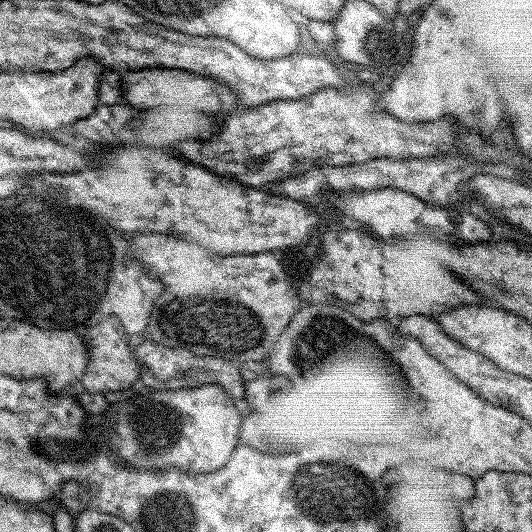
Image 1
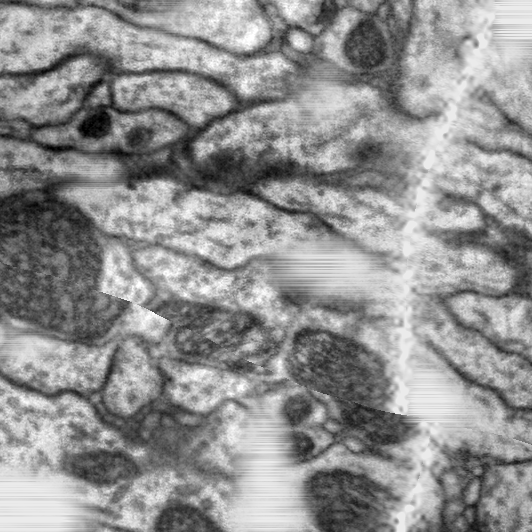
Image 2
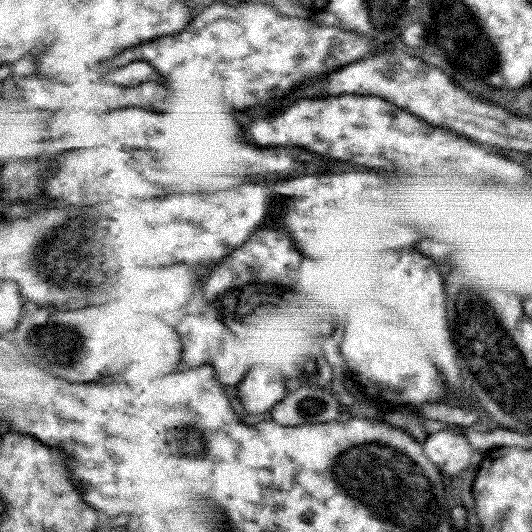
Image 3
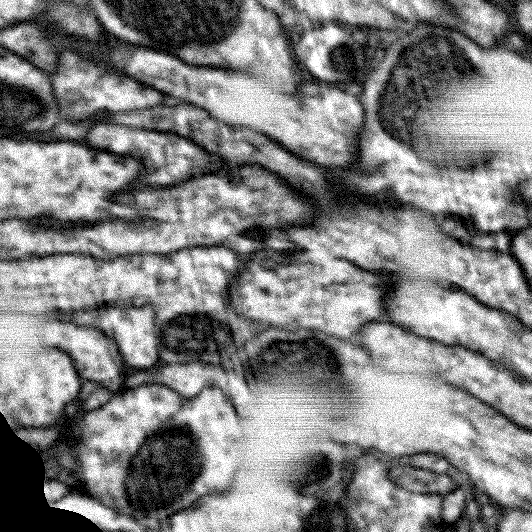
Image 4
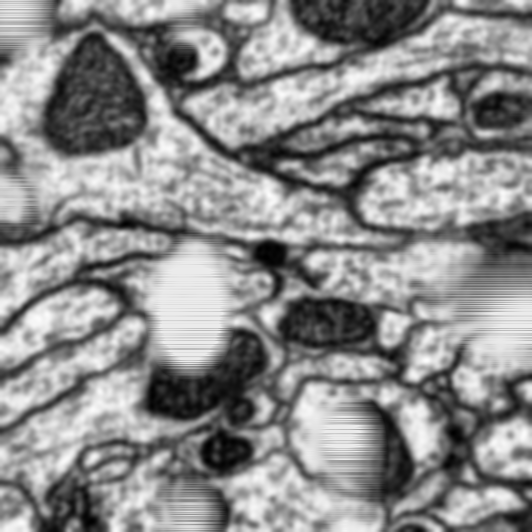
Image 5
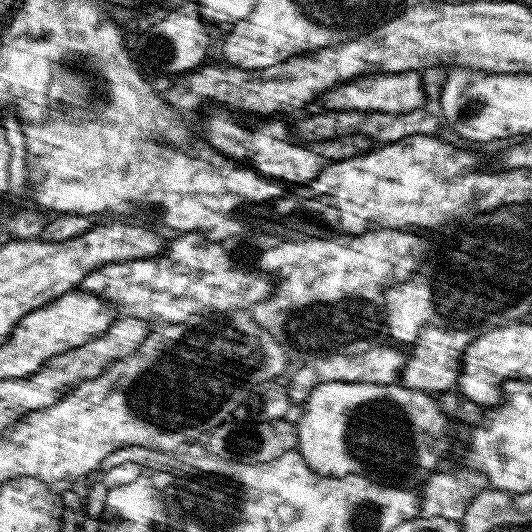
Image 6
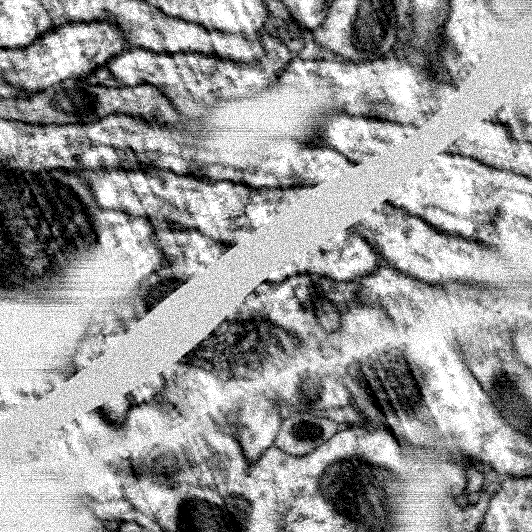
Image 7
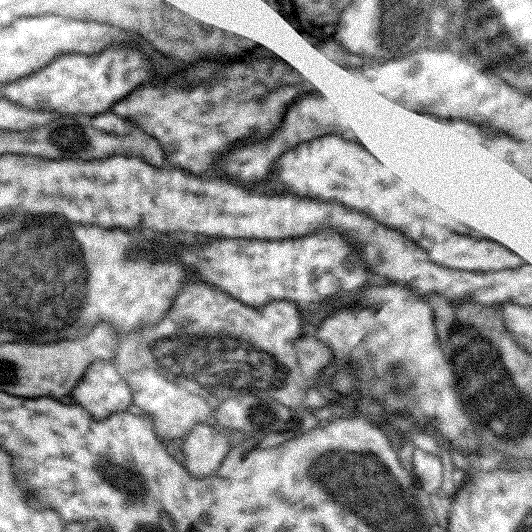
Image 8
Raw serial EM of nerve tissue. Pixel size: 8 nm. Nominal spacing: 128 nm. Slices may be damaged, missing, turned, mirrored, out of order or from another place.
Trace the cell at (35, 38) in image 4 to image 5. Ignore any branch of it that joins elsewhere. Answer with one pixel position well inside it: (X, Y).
(462, 81)

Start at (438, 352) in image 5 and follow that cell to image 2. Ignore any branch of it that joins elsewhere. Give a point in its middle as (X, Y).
(134, 382)

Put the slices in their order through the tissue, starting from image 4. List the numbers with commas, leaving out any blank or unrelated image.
4, 5, 6, 1, 2, 7, 8, 3

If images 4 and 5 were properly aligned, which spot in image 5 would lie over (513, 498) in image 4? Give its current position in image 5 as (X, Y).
(22, 490)

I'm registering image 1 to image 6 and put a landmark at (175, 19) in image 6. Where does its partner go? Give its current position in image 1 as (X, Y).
(356, 19)

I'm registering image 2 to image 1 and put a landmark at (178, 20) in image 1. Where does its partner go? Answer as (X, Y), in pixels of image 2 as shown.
(158, 27)

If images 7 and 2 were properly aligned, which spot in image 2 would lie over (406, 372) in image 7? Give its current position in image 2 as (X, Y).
(361, 368)

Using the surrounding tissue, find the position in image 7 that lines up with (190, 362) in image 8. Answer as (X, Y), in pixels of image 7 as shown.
(228, 344)

